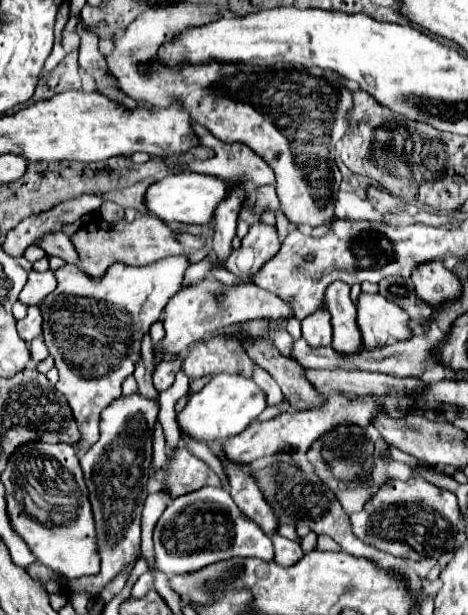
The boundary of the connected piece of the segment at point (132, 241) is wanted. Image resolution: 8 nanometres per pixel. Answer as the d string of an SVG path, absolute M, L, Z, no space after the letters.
M139 215L133 223L117 221L117 223L107 223L107 221L93 221L83 225L75 235L71 235L71 243L79 255L79 263L77 267L93 277L93 279L101 279L107 273L107 267L111 267L113 263L127 263L127 265L149 265L153 261L159 261L167 255L185 255L189 259L189 263L197 263L205 257L203 251L187 251L183 249L175 239L171 229L153 215Z

